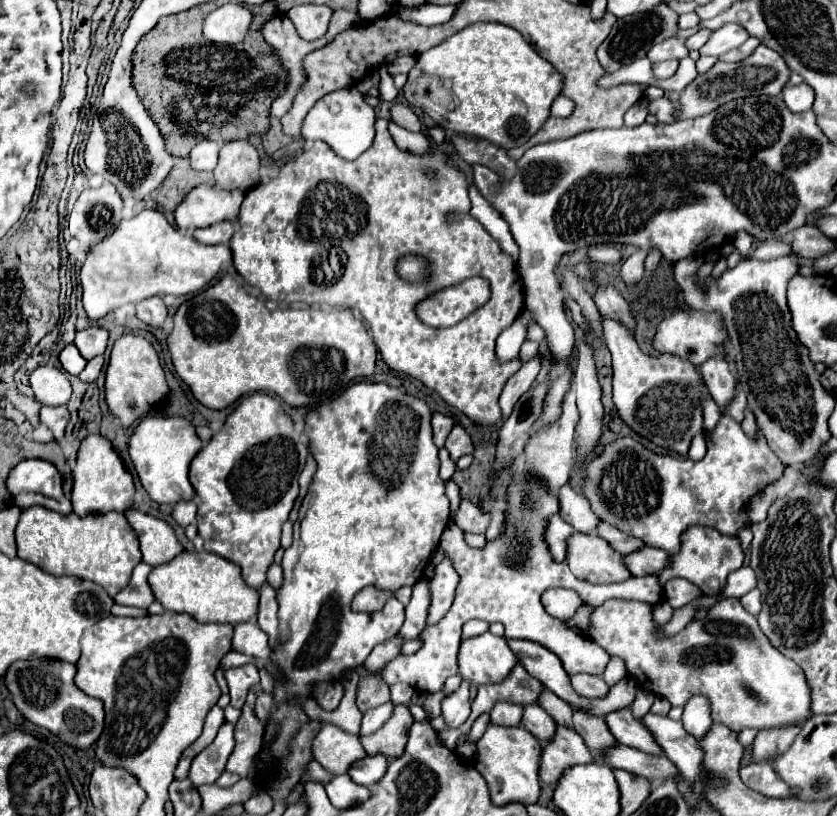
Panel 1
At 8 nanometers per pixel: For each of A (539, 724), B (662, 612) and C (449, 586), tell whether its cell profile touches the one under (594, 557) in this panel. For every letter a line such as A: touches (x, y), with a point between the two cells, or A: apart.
A: apart
B: apart
C: apart

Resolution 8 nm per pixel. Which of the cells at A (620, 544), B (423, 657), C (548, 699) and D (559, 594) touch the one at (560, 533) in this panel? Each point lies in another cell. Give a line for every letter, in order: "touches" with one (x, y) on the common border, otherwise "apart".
A: apart
B: touches (547, 542)
C: apart
D: apart

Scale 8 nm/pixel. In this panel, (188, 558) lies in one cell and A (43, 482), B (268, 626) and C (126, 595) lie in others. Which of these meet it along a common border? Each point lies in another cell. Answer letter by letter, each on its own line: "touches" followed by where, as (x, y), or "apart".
A: apart
B: touches (258, 604)
C: touches (150, 585)

